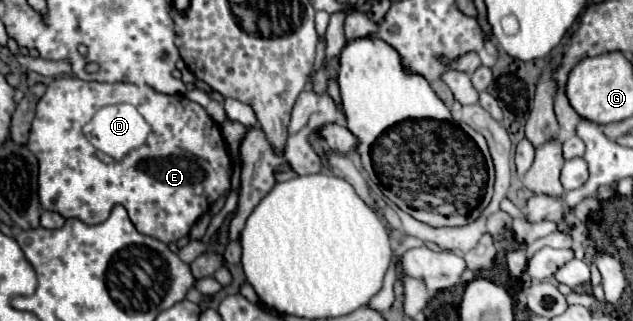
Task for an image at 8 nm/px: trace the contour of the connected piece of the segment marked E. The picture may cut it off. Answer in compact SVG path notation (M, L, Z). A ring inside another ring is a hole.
M78 77L54 79L42 99L38 101L36 115L30 129L28 149L40 161L38 173L38 195L40 203L48 211L56 211L64 217L76 217L88 225L96 225L108 219L114 205L124 205L134 227L162 243L176 243L180 237L186 237L192 225L208 211L208 207L218 199L230 193L230 175L232 175L232 157L228 155L226 141L222 137L220 125L200 107L184 95L164 95L148 85L134 83L98 83L82 81ZM116 101L128 101L136 105L140 115L146 115L146 121L152 125L152 133L146 145L130 151L120 161L104 155L94 149L88 139L82 135L82 125L92 119L96 109Z

